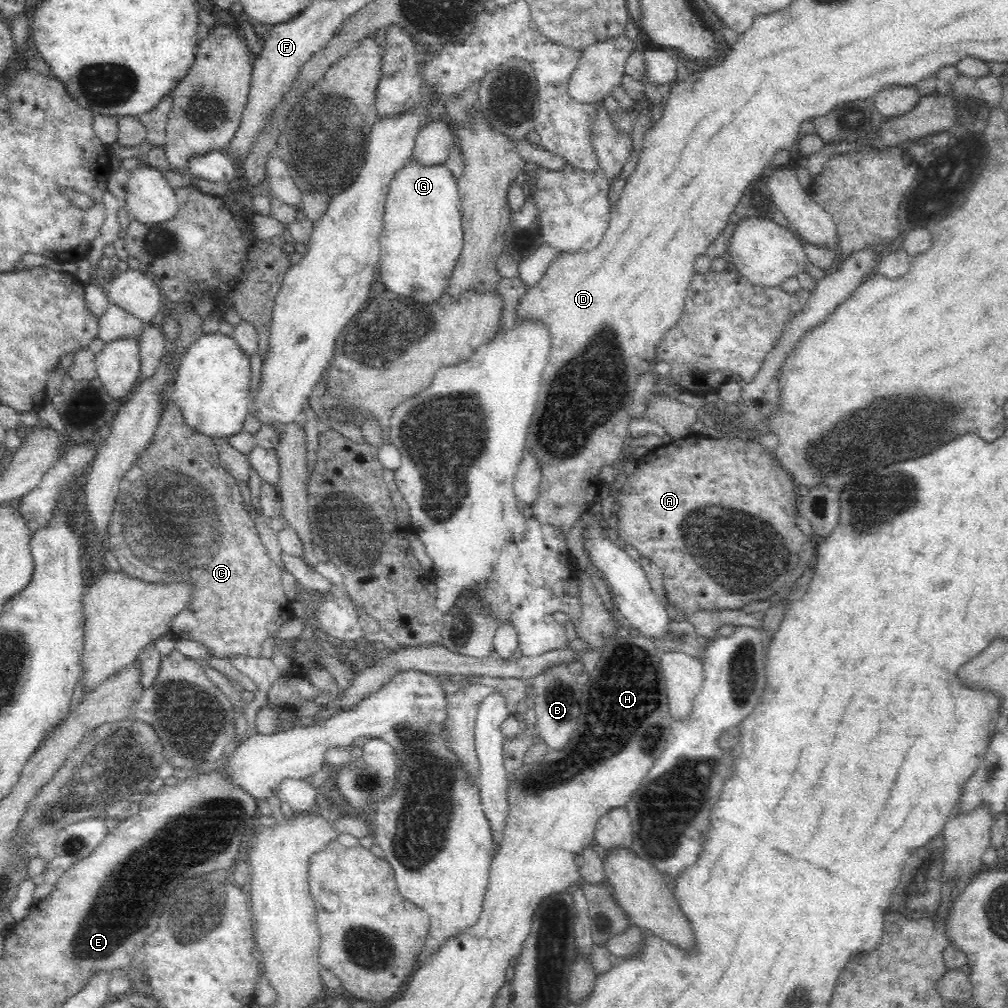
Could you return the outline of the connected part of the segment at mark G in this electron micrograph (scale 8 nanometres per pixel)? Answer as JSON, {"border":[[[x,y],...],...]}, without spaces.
{"border":[[[415,155],[392,172],[385,198],[378,266],[385,288],[414,301],[432,301],[441,296],[441,287],[444,287],[462,248],[461,200],[457,182],[454,171],[444,162],[423,162]]]}

